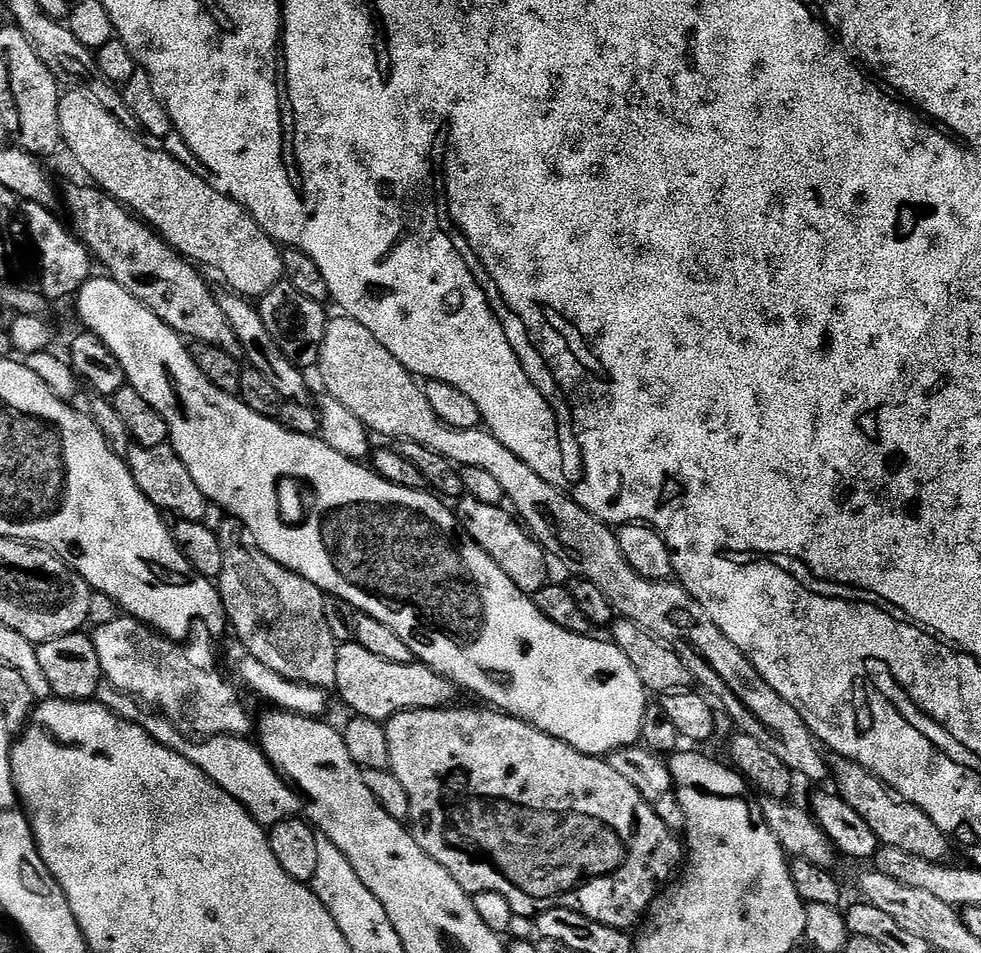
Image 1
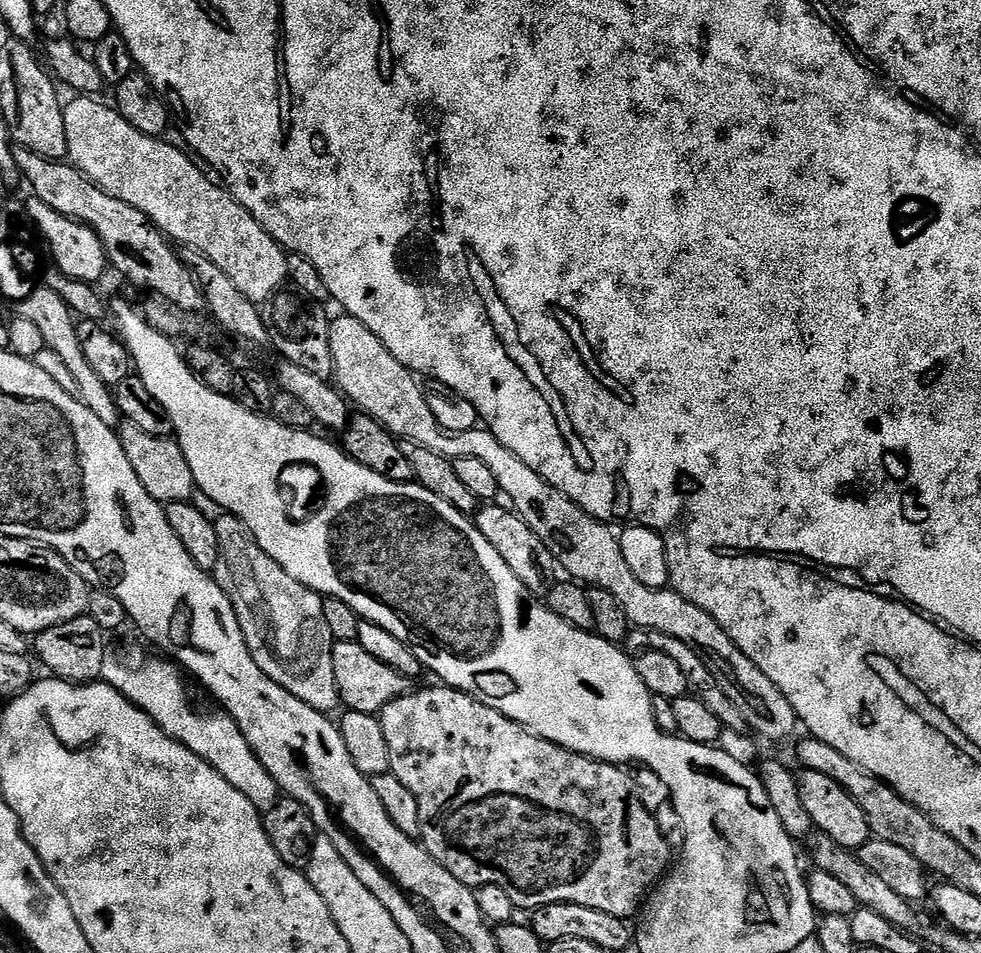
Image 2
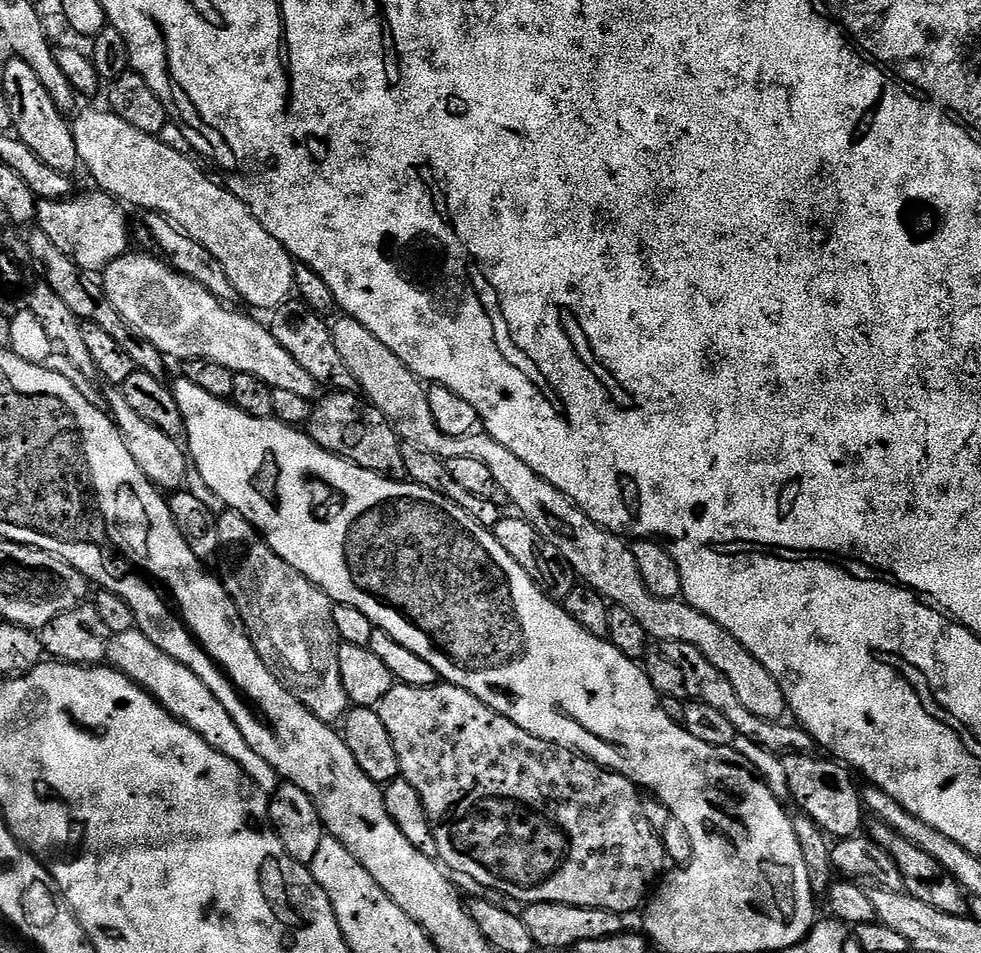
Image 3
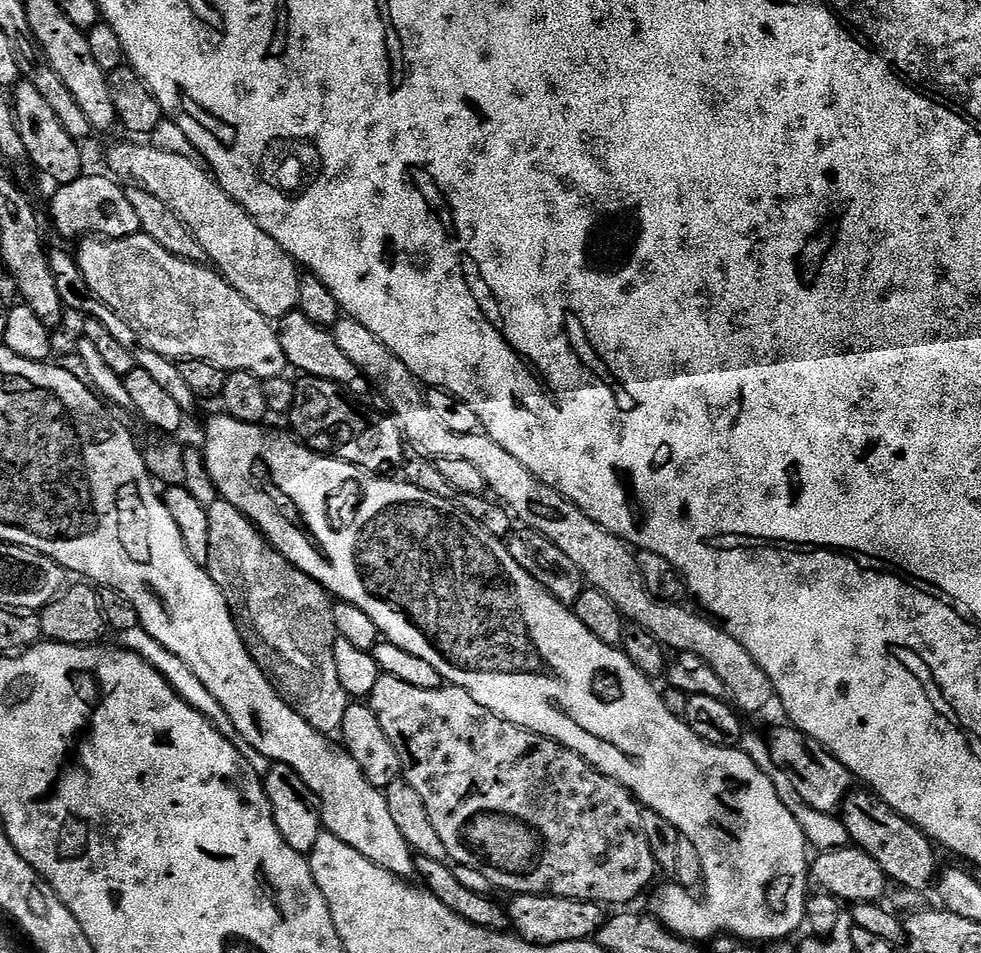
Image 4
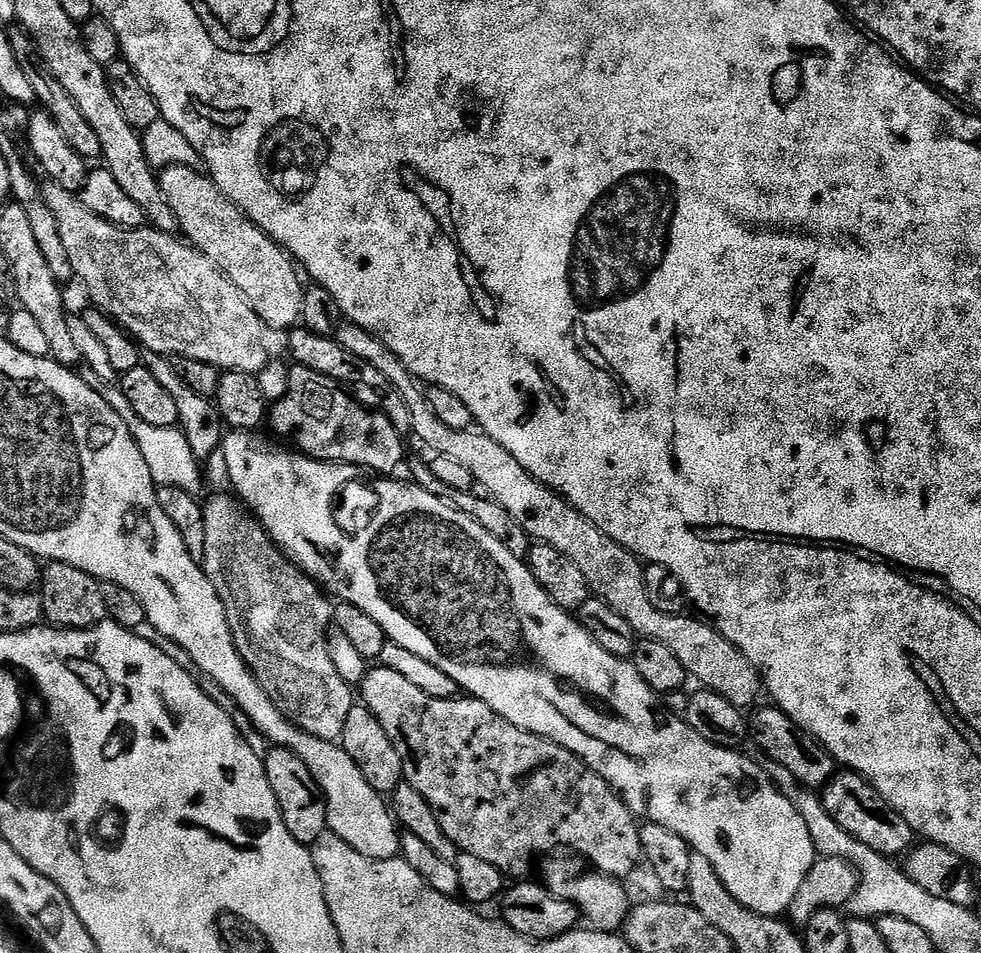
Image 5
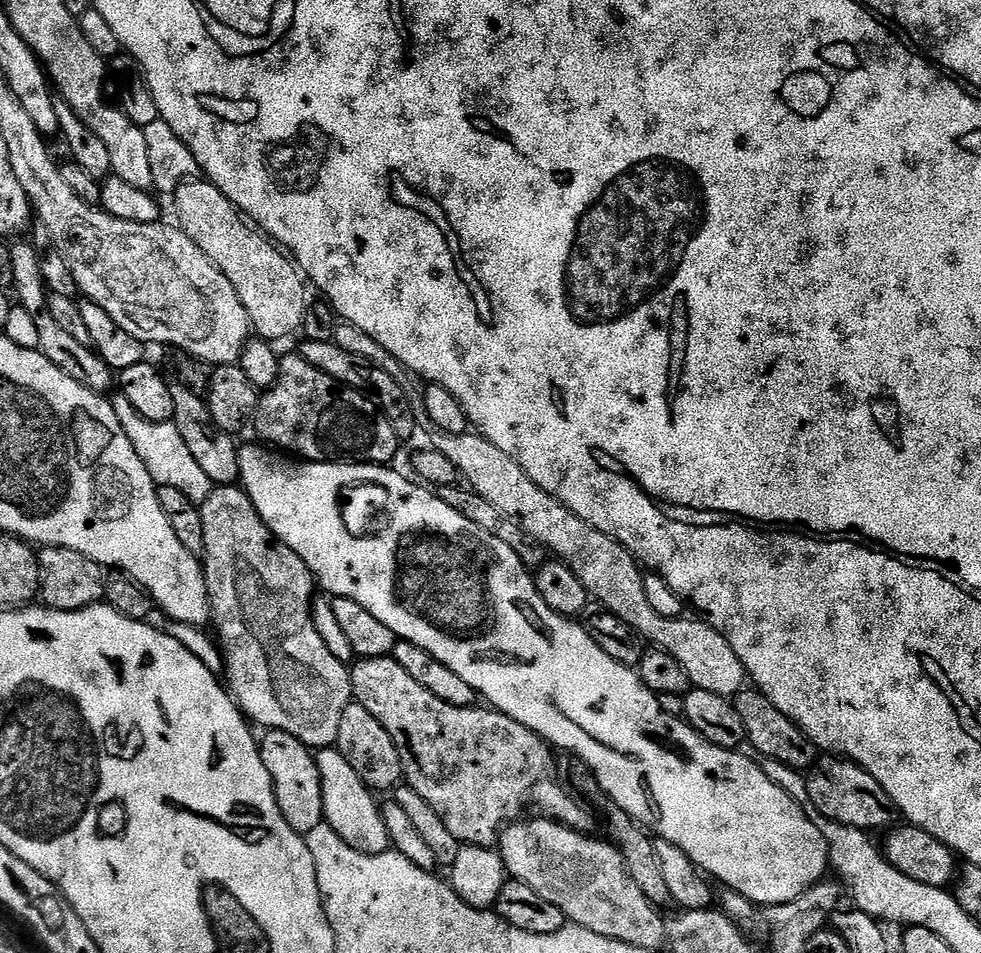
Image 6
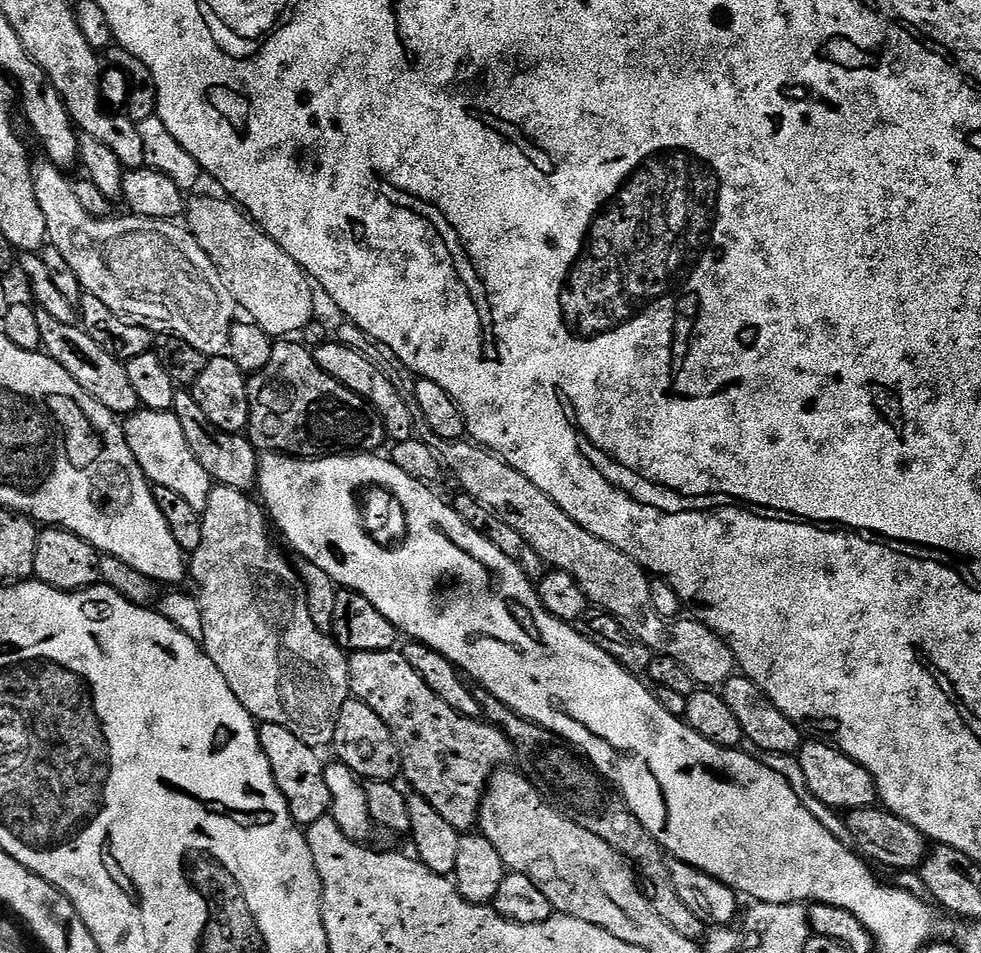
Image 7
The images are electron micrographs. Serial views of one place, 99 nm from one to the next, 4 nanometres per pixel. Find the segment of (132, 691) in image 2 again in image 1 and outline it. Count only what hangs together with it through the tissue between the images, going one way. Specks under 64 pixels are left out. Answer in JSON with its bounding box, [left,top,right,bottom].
[178,736,302,826]

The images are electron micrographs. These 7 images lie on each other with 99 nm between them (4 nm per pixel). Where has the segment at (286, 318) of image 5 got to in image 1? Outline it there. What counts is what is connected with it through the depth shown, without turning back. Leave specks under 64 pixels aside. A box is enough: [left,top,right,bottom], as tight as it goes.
[59,89,284,298]

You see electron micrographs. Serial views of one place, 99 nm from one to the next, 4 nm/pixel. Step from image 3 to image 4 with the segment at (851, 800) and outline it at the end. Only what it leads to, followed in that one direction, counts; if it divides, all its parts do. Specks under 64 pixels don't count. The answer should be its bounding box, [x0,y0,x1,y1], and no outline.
[766,726,854,813]

